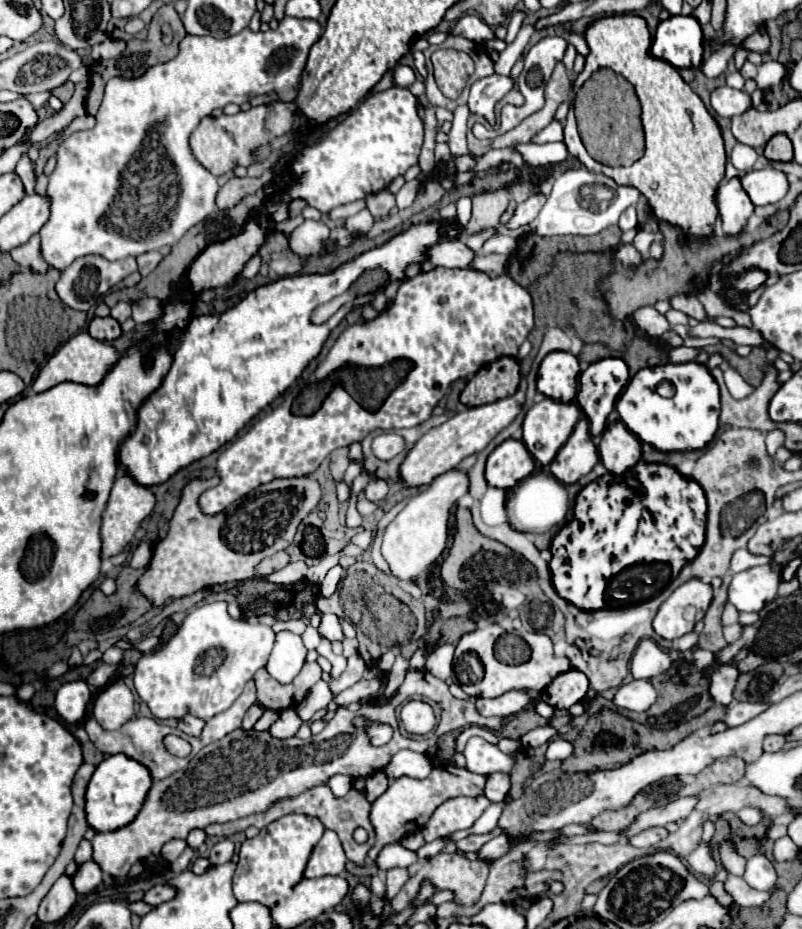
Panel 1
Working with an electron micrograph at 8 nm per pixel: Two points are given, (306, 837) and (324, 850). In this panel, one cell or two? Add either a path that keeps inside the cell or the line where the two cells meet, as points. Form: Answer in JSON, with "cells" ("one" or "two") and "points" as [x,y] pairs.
{"cells":"two","points":[[304,878],[303,873],[308,858],[310,857],[311,849],[314,849],[314,846],[320,841],[320,838],[322,838],[325,829]]}

